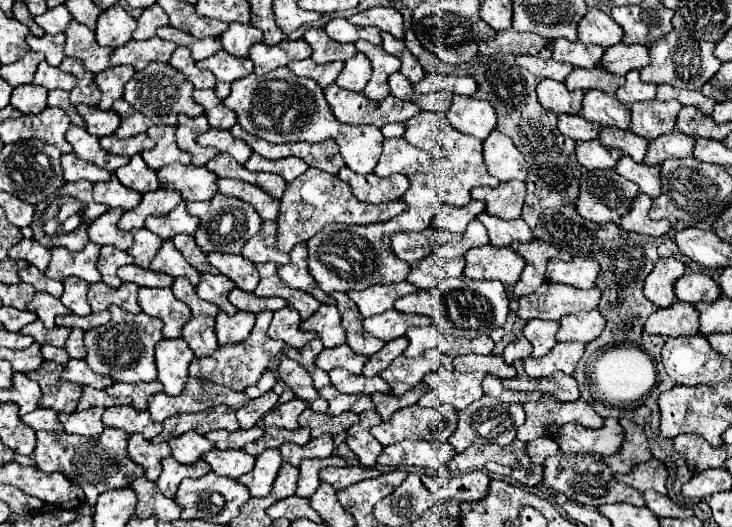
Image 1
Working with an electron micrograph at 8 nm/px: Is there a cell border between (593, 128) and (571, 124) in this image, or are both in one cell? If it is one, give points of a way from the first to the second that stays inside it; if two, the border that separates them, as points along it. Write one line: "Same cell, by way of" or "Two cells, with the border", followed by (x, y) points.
Same cell, by way of (582, 124)

